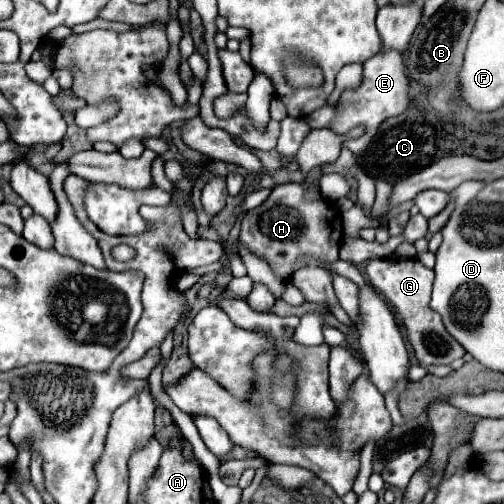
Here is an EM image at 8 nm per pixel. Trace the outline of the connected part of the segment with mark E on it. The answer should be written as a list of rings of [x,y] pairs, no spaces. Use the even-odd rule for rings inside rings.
[[[378,52],[374,58],[370,58],[368,62],[364,62],[364,72],[362,72],[362,82],[356,88],[346,88],[340,94],[338,100],[338,112],[334,116],[334,120],[330,122],[330,130],[338,132],[338,134],[346,134],[350,128],[364,124],[366,126],[366,134],[362,138],[348,138],[342,142],[344,148],[352,150],[356,156],[364,158],[366,148],[370,144],[370,140],[374,138],[374,134],[378,132],[380,124],[392,116],[398,116],[402,112],[408,110],[410,106],[410,80],[404,68],[404,60],[398,52]]]

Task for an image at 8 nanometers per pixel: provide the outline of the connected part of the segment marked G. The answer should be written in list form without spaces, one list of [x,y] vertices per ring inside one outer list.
[[[370,260],[366,266],[368,282],[380,296],[388,302],[388,306],[402,318],[402,326],[406,330],[406,338],[414,348],[414,354],[420,366],[432,364],[450,364],[456,358],[464,358],[464,348],[446,332],[438,312],[430,308],[430,292],[434,272],[428,270],[420,260]]]

